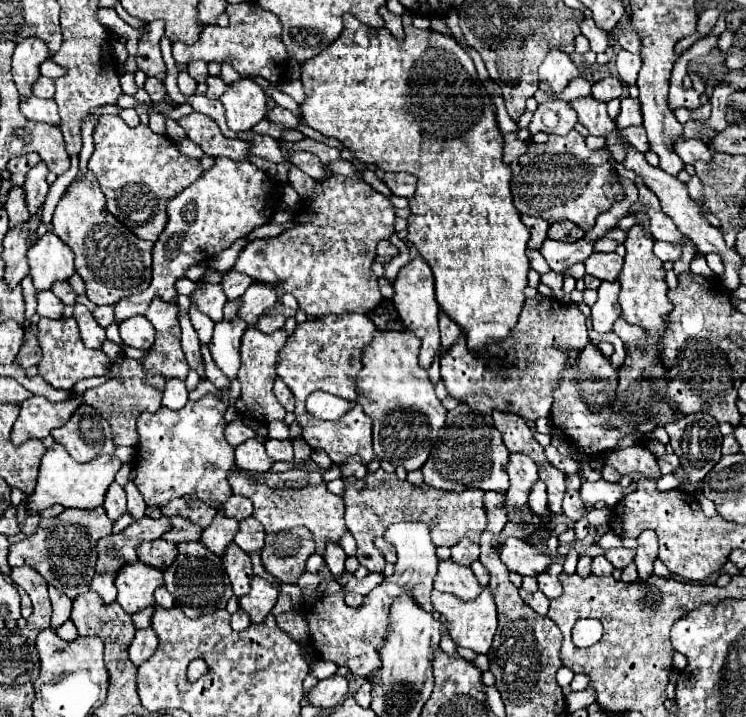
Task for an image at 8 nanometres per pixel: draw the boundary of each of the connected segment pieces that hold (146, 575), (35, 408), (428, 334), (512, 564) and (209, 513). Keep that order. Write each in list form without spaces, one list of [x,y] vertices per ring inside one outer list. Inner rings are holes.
[[[141,562],[127,564],[115,578],[115,586],[119,590],[117,602],[127,614],[135,614],[153,606],[153,592],[163,586],[163,572]]]
[[[31,396],[21,404],[21,414],[11,430],[11,442],[21,446],[31,438],[43,440],[53,428],[61,426],[73,410],[81,404],[81,398],[69,398],[65,402],[49,402],[43,396]]]
[[[413,258],[409,264],[405,264],[395,282],[395,308],[403,320],[403,324],[413,330],[417,334],[417,338],[421,340],[421,352],[419,352],[419,364],[423,368],[429,368],[433,356],[439,352],[439,306],[435,300],[435,290],[433,290],[433,274],[431,268],[425,264],[423,258]]]
[[[517,538],[505,540],[505,544],[499,550],[499,556],[501,556],[501,562],[511,572],[519,572],[521,576],[537,576],[545,572],[547,566],[551,564],[551,558],[545,552]]]
[[[197,496],[175,498],[169,504],[165,504],[161,508],[161,512],[163,512],[163,516],[181,516],[185,520],[191,520],[193,524],[197,524],[201,528],[207,528],[217,514],[217,510],[213,506],[205,504]]]

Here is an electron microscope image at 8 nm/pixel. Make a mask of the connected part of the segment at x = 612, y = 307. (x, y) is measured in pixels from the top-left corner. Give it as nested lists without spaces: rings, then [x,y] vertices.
[[[617,282],[599,286],[599,298],[591,306],[591,324],[595,332],[605,334],[613,330],[613,322],[621,316],[621,306],[617,302],[617,296],[619,296]]]

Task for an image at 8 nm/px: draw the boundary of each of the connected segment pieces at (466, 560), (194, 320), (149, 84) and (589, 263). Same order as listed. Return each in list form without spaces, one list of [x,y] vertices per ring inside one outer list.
[[[461,540],[461,542],[457,542],[455,546],[451,546],[451,558],[453,558],[457,564],[471,566],[471,562],[479,558],[479,546],[473,544],[471,540]]]
[[[194,305],[190,306],[189,316],[195,332],[199,334],[199,340],[201,340],[203,344],[209,344],[209,340],[211,340],[211,336],[213,336],[213,326],[215,326],[215,322],[209,320],[209,317],[205,316],[205,314],[201,314]]]
[[[147,78],[147,82],[145,82],[145,86],[143,86],[147,92],[149,92],[149,96],[151,96],[151,100],[153,102],[163,102],[165,100],[165,84],[161,82],[161,80],[157,80],[157,78]]]
[[[591,254],[585,260],[587,274],[599,280],[617,280],[623,268],[623,258],[619,254]]]

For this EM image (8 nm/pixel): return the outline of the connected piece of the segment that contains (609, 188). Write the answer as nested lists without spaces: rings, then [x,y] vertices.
[[[577,130],[567,136],[551,134],[545,144],[529,144],[527,152],[509,166],[513,172],[511,192],[515,208],[521,214],[537,216],[551,224],[569,220],[589,232],[595,218],[623,198],[621,184],[607,182],[607,174],[613,170],[609,164],[609,150],[589,150],[585,138]]]

